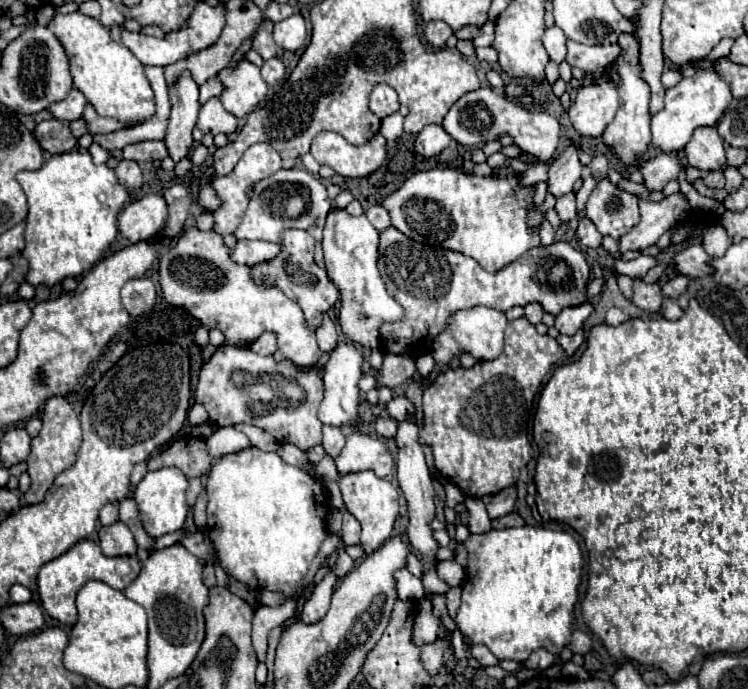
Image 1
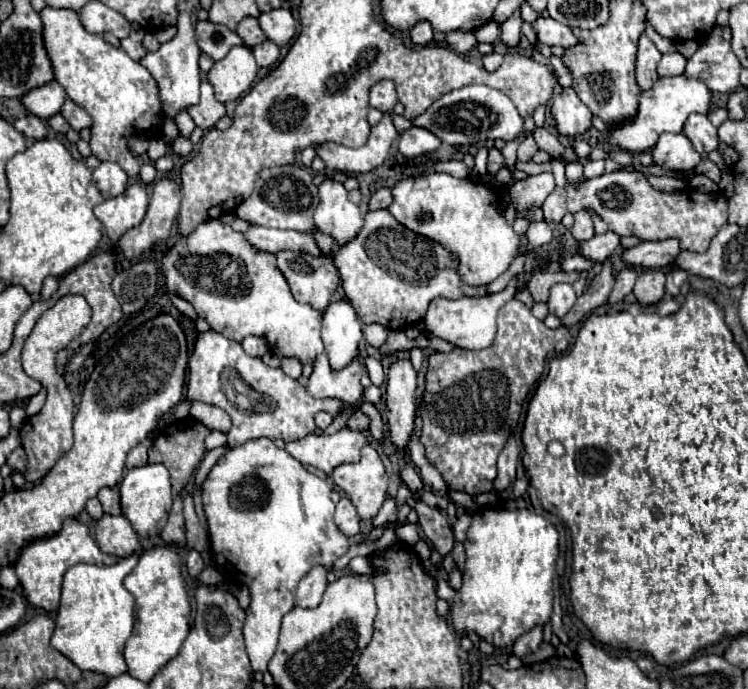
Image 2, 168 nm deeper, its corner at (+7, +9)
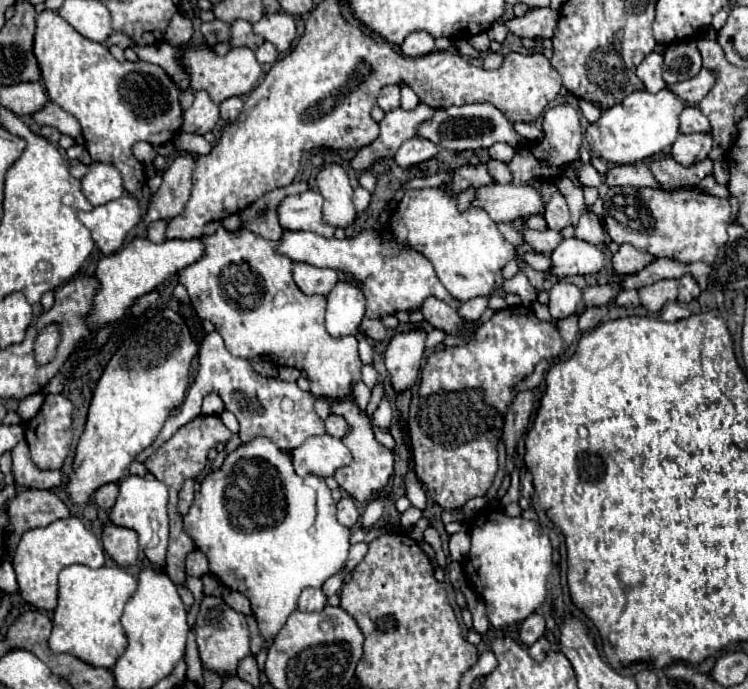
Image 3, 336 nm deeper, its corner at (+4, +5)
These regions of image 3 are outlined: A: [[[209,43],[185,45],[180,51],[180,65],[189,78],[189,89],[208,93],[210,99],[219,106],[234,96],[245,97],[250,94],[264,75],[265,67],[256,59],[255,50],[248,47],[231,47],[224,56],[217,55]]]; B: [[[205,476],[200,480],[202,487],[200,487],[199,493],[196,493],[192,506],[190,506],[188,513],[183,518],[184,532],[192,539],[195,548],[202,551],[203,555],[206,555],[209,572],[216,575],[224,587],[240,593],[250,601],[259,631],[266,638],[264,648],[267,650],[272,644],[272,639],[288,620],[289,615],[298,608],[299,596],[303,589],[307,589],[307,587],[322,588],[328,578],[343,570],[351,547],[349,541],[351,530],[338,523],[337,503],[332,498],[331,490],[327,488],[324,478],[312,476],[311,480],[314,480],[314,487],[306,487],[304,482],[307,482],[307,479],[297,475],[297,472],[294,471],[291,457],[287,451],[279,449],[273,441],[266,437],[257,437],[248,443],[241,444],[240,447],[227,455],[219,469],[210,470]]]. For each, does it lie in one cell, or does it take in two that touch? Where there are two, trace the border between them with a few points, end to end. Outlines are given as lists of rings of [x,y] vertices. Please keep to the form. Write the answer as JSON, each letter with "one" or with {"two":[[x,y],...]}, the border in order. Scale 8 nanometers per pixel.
{"A":"one","B":"one"}

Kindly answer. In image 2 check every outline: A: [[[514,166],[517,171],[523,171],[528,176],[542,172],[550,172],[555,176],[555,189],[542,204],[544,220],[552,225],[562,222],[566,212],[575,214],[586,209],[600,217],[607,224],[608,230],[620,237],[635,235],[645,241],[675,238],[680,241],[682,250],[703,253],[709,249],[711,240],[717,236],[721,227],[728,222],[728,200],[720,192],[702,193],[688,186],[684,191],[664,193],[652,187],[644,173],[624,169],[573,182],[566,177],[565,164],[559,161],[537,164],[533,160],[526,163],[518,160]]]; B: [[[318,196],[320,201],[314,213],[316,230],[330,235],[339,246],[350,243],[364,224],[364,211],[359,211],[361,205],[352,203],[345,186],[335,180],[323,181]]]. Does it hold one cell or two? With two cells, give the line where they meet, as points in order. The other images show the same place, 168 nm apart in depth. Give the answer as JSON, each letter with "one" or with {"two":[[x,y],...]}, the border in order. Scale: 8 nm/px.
{"A":{"two":[[556,186],[561,186],[566,191],[566,209],[568,211]]},"B":"one"}

